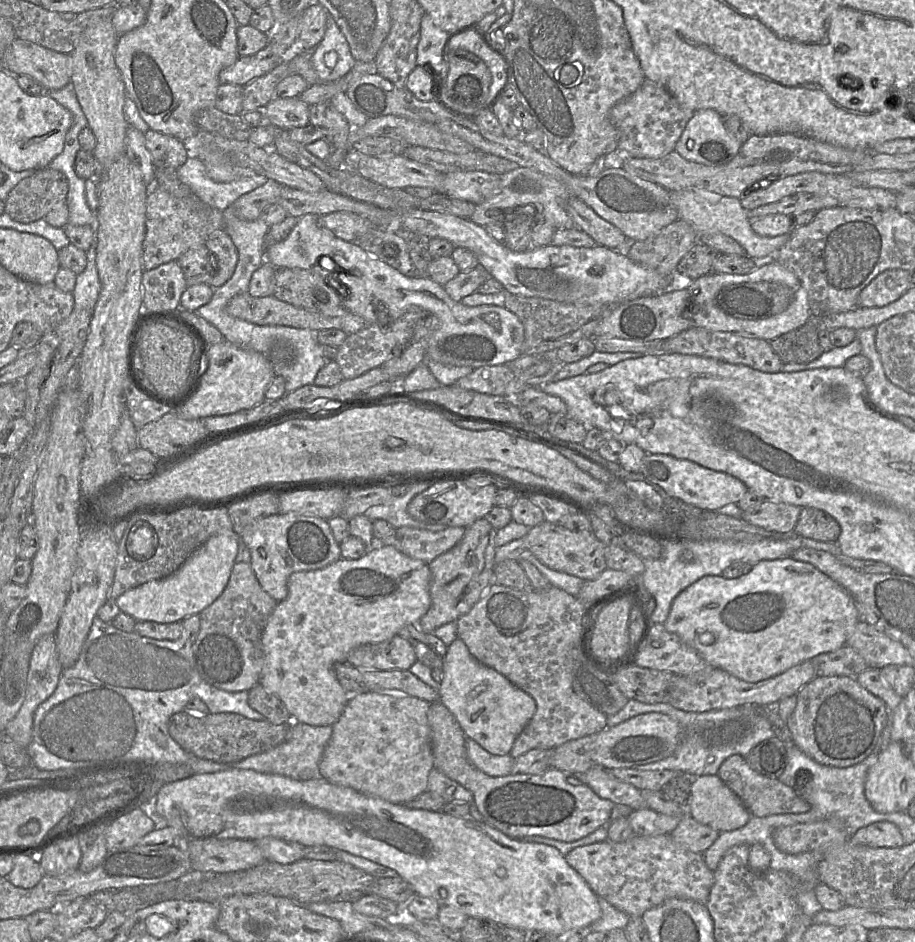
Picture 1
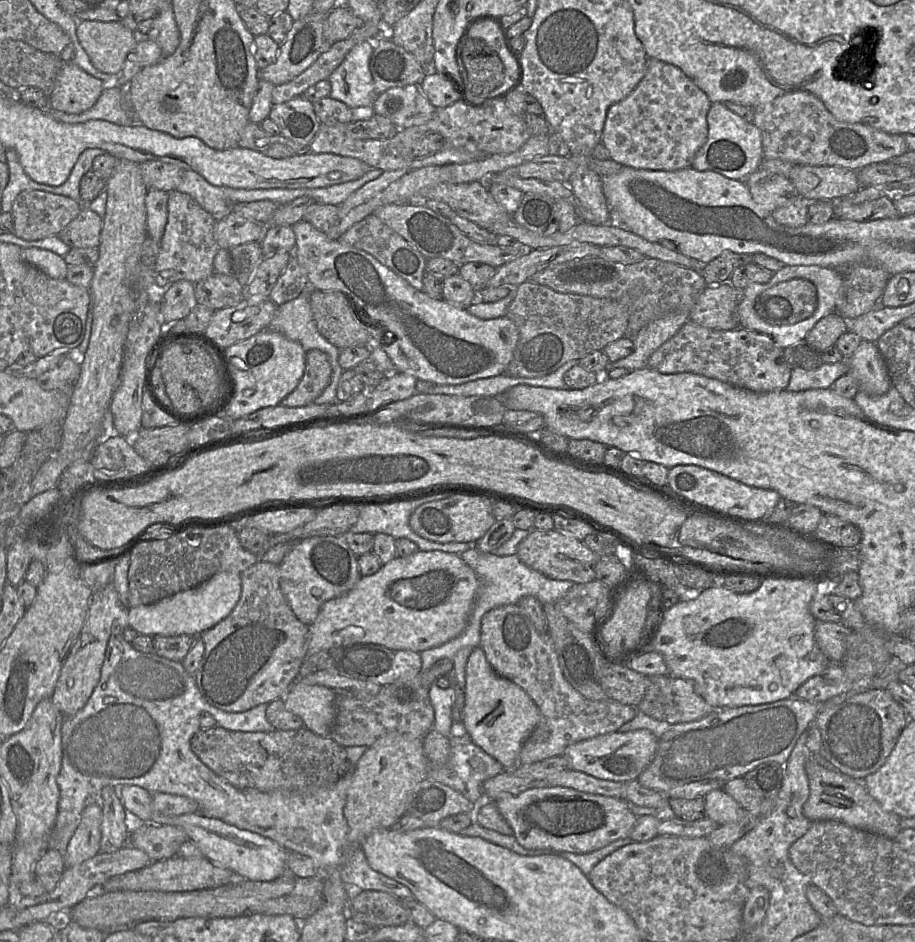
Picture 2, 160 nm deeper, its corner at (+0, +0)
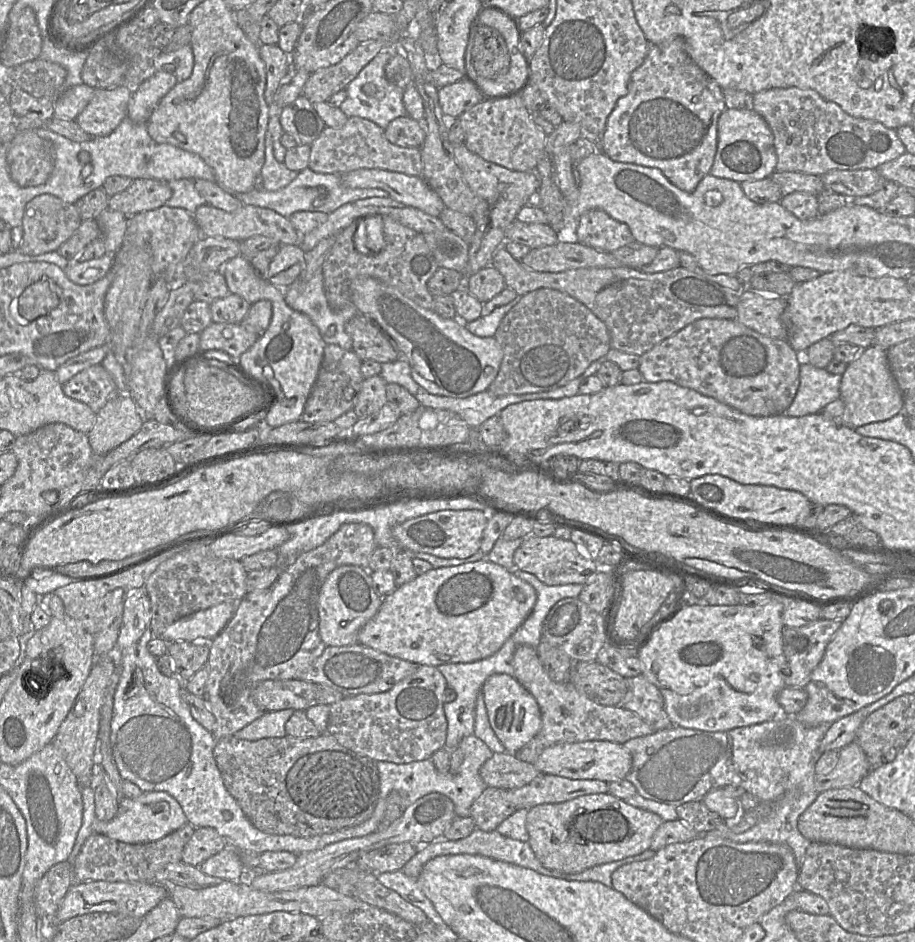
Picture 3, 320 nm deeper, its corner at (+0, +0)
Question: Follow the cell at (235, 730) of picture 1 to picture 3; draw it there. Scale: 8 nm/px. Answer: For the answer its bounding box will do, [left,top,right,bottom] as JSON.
[214,733,381,837]

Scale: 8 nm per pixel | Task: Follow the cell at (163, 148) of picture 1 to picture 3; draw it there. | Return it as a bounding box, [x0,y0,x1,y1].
[107,178,172,216]

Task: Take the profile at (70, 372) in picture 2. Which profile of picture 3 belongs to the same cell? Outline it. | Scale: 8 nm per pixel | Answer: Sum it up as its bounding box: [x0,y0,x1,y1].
[63,365,115,412]

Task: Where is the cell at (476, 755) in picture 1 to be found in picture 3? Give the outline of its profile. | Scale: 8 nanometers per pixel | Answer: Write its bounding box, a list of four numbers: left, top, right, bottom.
[376,735,494,817]

